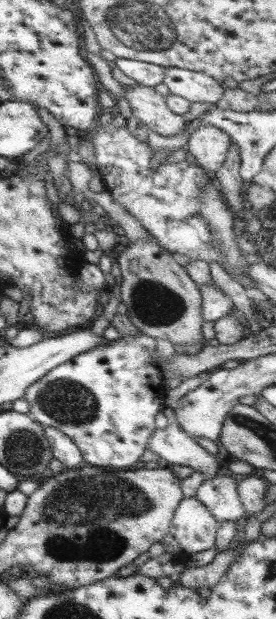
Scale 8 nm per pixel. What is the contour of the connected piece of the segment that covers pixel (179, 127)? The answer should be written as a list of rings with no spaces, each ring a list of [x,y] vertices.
[[[138,85],[123,93],[132,116],[144,124],[148,131],[165,137],[184,133],[187,122],[181,116],[172,114],[167,109],[165,97],[158,95],[153,88]]]

